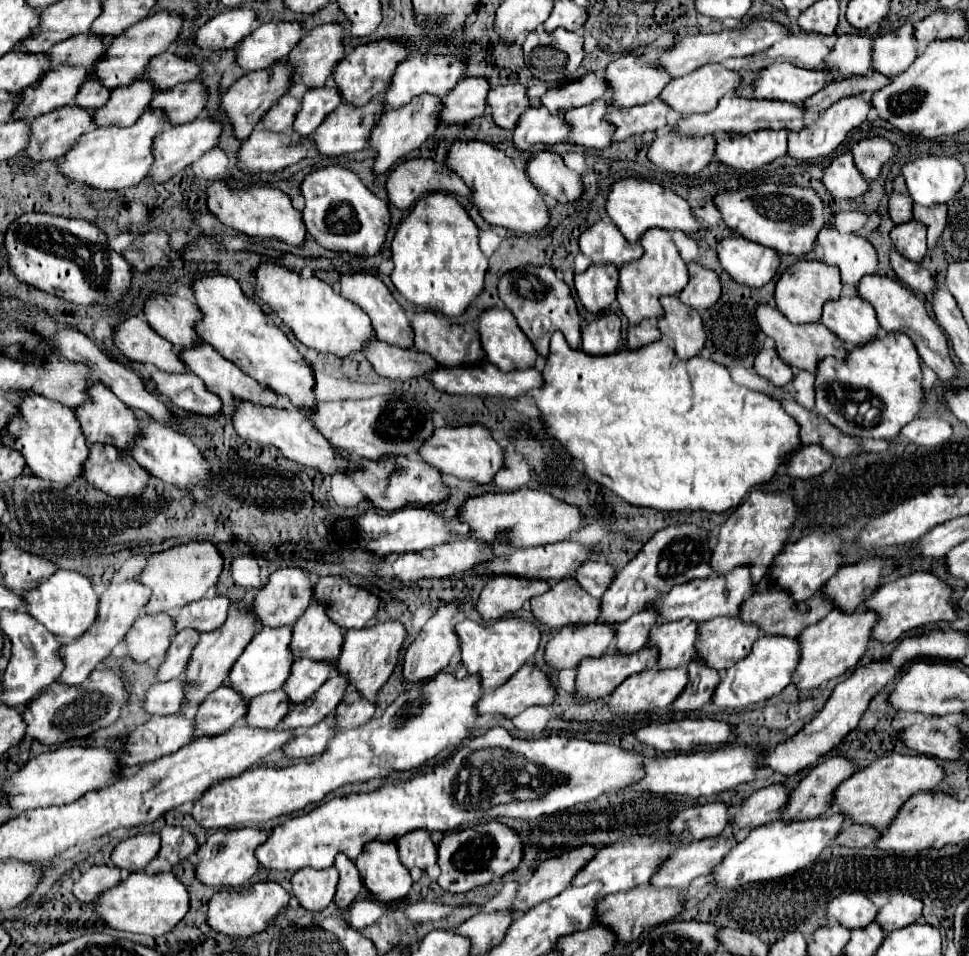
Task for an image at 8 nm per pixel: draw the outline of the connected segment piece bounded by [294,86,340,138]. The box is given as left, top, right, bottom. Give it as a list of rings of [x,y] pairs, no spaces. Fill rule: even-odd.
[[[324,86],[320,90],[308,90],[302,96],[300,102],[300,110],[296,112],[294,118],[294,130],[304,136],[310,138],[316,130],[316,126],[320,126],[320,122],[340,104],[340,98],[336,98],[336,90],[332,90],[330,86]]]

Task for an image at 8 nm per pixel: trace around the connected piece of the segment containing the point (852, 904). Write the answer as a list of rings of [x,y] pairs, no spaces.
[[[844,892],[828,904],[828,918],[838,920],[846,928],[864,928],[876,922],[878,906],[864,894]]]

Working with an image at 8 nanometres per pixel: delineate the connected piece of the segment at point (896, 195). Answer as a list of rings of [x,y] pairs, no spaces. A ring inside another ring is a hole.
[[[898,176],[894,180],[894,192],[890,196],[890,218],[894,220],[894,224],[910,222],[912,220],[912,206],[914,206],[914,200],[908,194],[904,178]]]

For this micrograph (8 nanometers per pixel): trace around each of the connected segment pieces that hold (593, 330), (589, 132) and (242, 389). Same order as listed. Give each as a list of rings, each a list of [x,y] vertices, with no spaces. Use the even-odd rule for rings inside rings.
[[[602,314],[596,316],[588,326],[582,330],[582,350],[586,354],[614,354],[622,348],[622,328],[620,318],[616,314]]]
[[[600,98],[588,106],[568,110],[568,114],[564,114],[564,120],[570,126],[570,134],[566,142],[596,150],[610,146],[608,138],[612,136],[612,126],[604,122],[604,114],[608,108],[610,108],[608,102]]]
[[[202,344],[202,346],[196,346],[192,350],[184,350],[182,358],[184,358],[184,364],[188,366],[188,370],[194,372],[198,378],[202,378],[202,382],[208,386],[208,390],[218,394],[222,404],[230,410],[236,408],[238,402],[244,402],[244,400],[252,402],[256,406],[262,406],[262,408],[274,408],[278,402],[278,396],[272,390],[264,388],[262,384],[258,384],[256,380],[246,376],[240,368],[236,368],[232,362],[228,362],[224,356],[220,356],[210,344]]]

